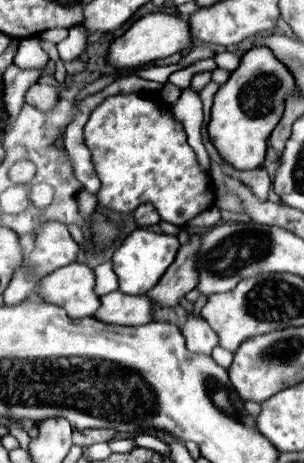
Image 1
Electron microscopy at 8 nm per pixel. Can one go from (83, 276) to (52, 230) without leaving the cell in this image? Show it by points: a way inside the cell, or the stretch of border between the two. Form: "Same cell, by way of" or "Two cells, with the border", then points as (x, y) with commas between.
Two cells, with the border (34, 294), (35, 285), (39, 279), (51, 274), (58, 268), (63, 268), (77, 261)

